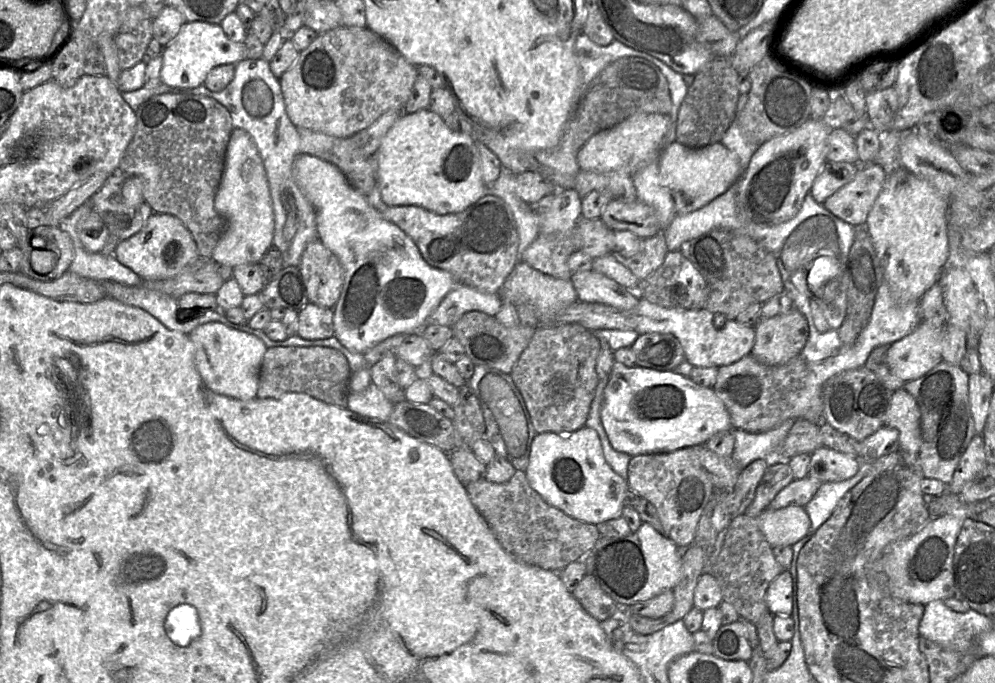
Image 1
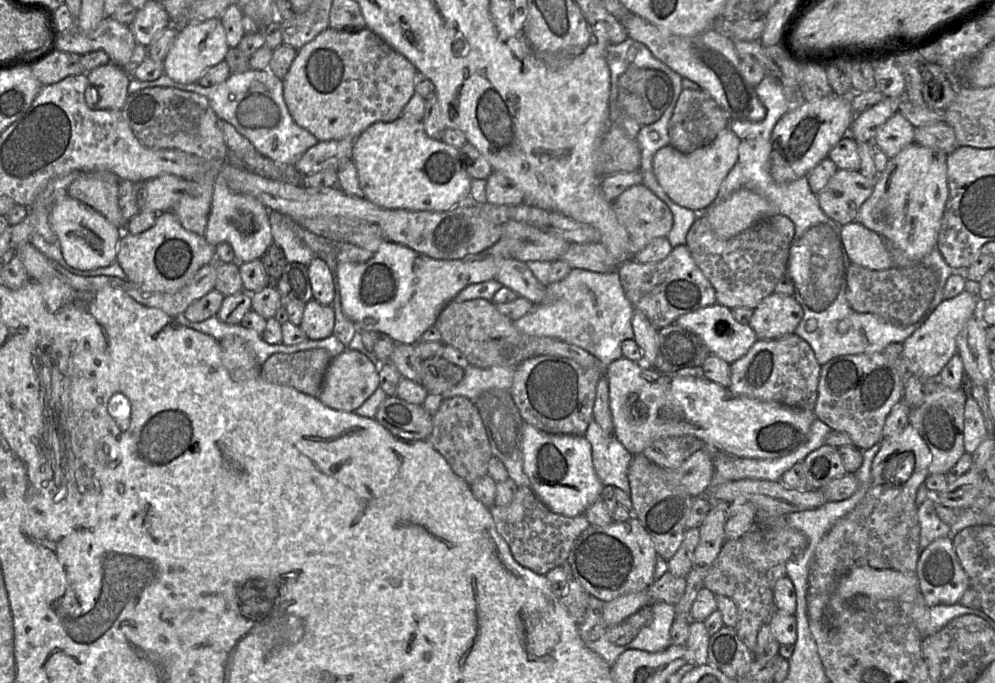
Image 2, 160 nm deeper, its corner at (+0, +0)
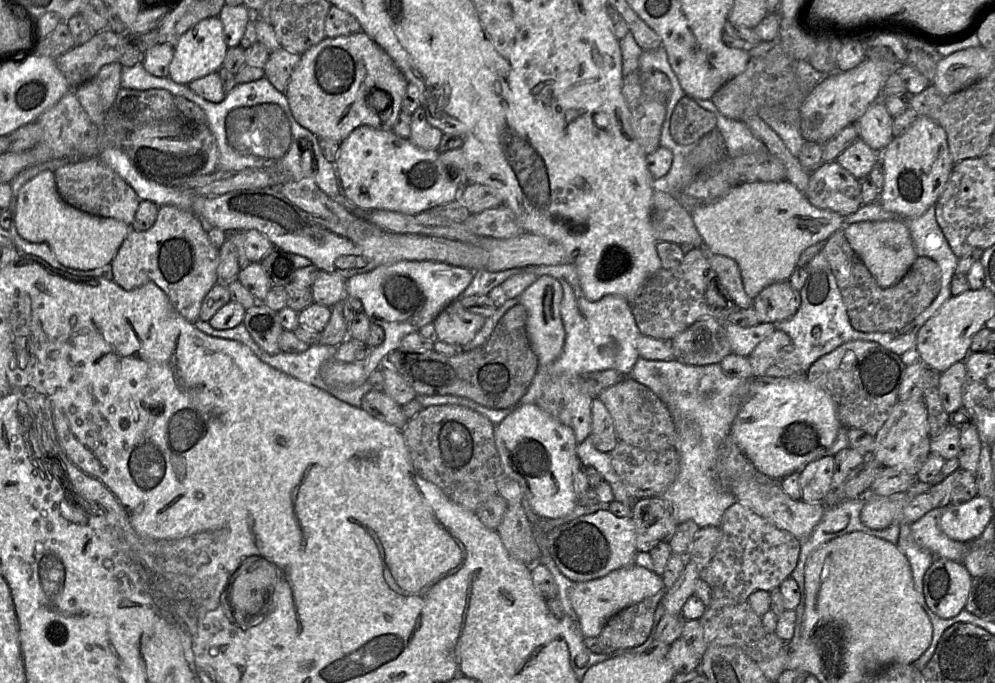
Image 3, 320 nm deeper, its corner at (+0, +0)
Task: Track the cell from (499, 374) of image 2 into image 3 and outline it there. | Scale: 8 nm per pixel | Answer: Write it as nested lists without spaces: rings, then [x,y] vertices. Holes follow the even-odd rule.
[[[573,264],[540,265],[519,268],[522,271],[551,273],[558,276],[563,290],[560,314],[565,329],[565,343],[560,356],[550,365],[540,366],[521,399],[512,407],[492,409],[478,404],[465,397],[453,395],[417,395],[416,400],[421,405],[438,406],[440,404],[455,404],[470,408],[487,417],[493,425],[498,425],[514,410],[524,404],[535,404],[542,390],[554,376],[574,375],[586,376],[597,371],[614,369],[622,375],[629,375],[639,353],[637,342],[642,335],[632,314],[629,301],[619,295],[607,295],[597,301],[587,299],[582,291],[576,267]]]

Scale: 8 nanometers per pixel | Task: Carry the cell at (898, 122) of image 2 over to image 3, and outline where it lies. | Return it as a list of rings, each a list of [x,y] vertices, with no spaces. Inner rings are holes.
[[[876,101],[852,124],[856,124],[859,138],[873,150],[882,152],[894,138],[893,118],[884,102]]]

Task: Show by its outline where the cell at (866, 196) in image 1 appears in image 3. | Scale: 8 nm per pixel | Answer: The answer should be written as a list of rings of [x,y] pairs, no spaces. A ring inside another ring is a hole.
[[[836,161],[824,163],[810,174],[805,195],[813,206],[844,216],[863,205],[860,181]]]

